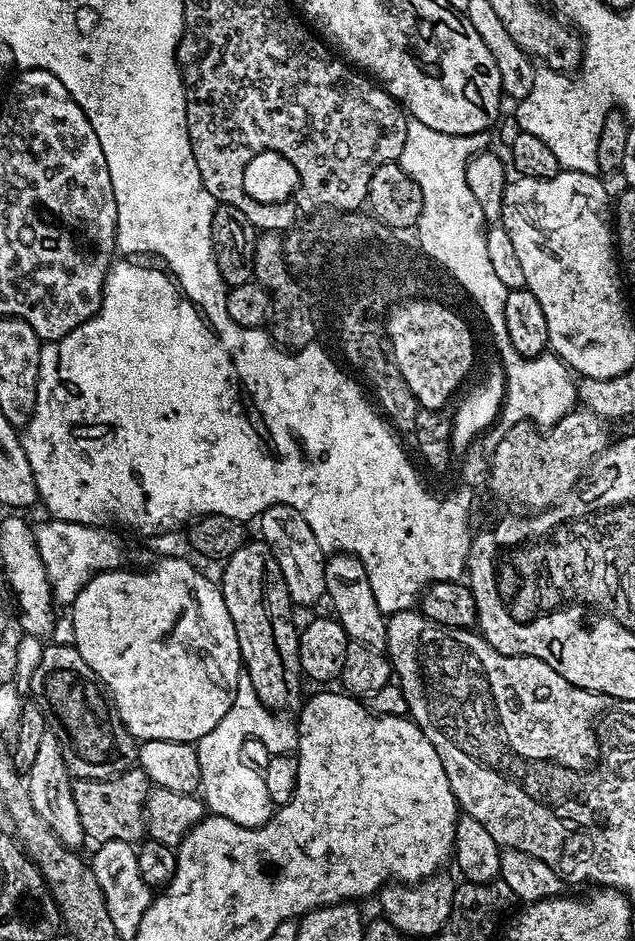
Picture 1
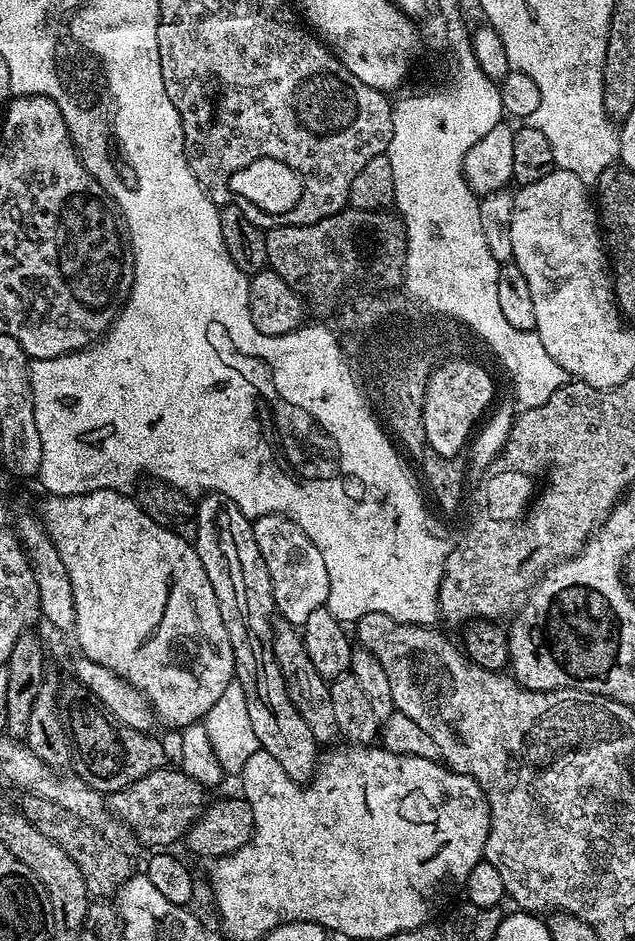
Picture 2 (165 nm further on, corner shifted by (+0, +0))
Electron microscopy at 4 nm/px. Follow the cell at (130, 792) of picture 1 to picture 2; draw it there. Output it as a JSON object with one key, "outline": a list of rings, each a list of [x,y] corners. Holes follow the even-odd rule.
{"outline":[[[165,766],[138,778],[130,786],[111,793],[107,797],[109,813],[125,829],[128,828],[144,844],[153,844],[156,850],[164,850],[175,840],[183,841],[187,837],[190,826],[206,807],[206,789],[194,778],[181,772],[179,767]],[[128,827],[128,828],[127,828]]]}

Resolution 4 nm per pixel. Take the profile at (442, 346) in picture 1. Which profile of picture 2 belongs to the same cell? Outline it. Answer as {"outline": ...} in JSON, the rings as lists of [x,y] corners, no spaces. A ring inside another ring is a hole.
{"outline":[[[464,364],[447,366],[436,374],[435,379],[432,379],[431,388],[428,389],[427,411],[425,411],[428,429],[424,431],[425,445],[440,455],[459,457],[465,451],[474,429],[481,423],[480,415],[485,411],[484,416],[493,404],[488,377],[484,372]]]}

